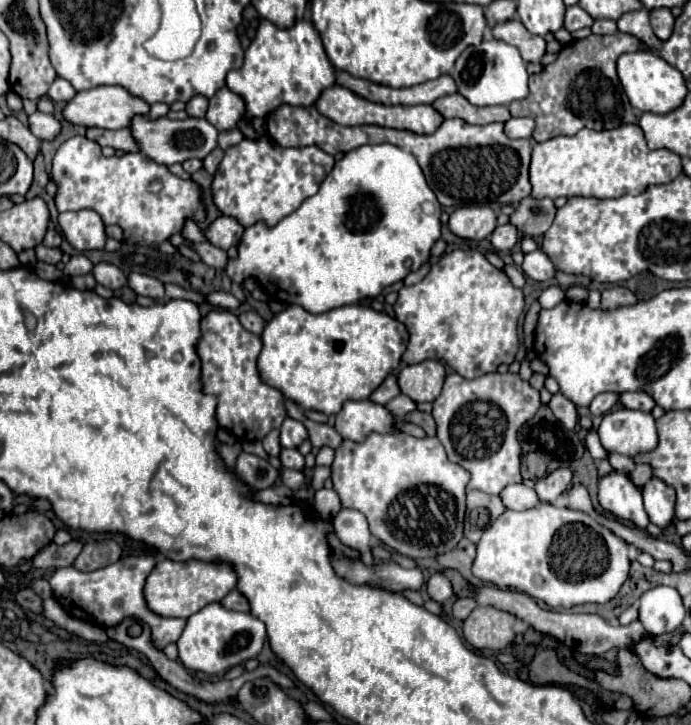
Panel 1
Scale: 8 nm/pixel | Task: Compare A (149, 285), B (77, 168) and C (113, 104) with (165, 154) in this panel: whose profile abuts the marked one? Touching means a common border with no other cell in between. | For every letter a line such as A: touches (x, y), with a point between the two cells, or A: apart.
A: apart
B: touches (151, 159)
C: touches (135, 116)

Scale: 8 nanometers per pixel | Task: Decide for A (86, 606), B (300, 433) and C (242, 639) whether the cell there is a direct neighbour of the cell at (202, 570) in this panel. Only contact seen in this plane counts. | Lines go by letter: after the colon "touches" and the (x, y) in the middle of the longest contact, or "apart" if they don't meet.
A: touches (146, 601)
B: apart
C: touches (202, 608)

